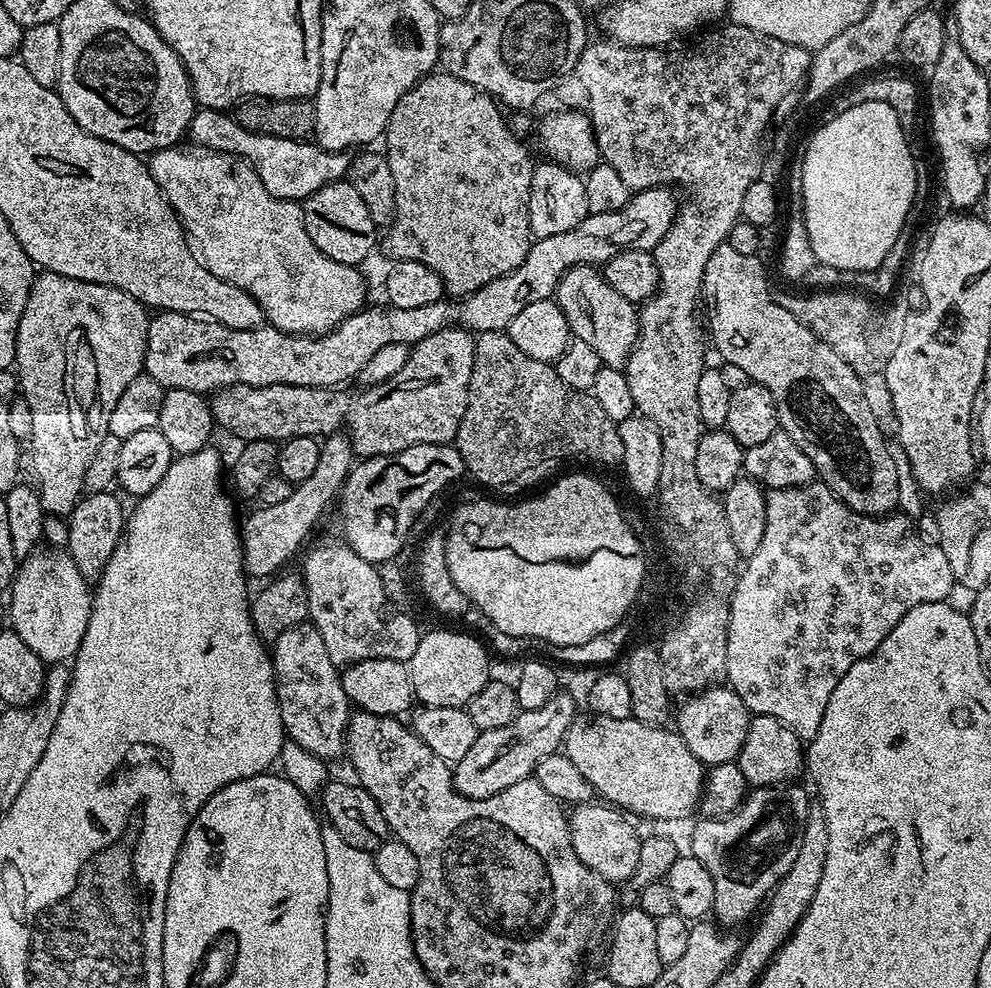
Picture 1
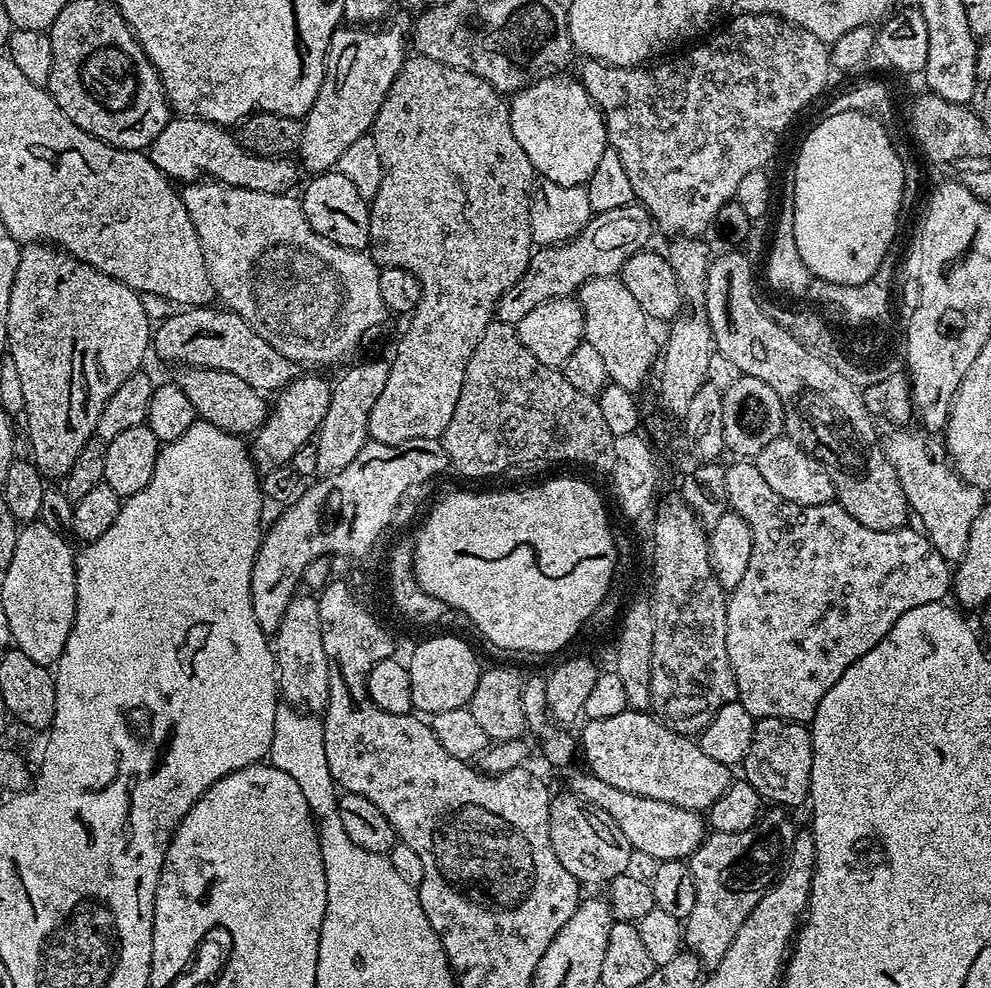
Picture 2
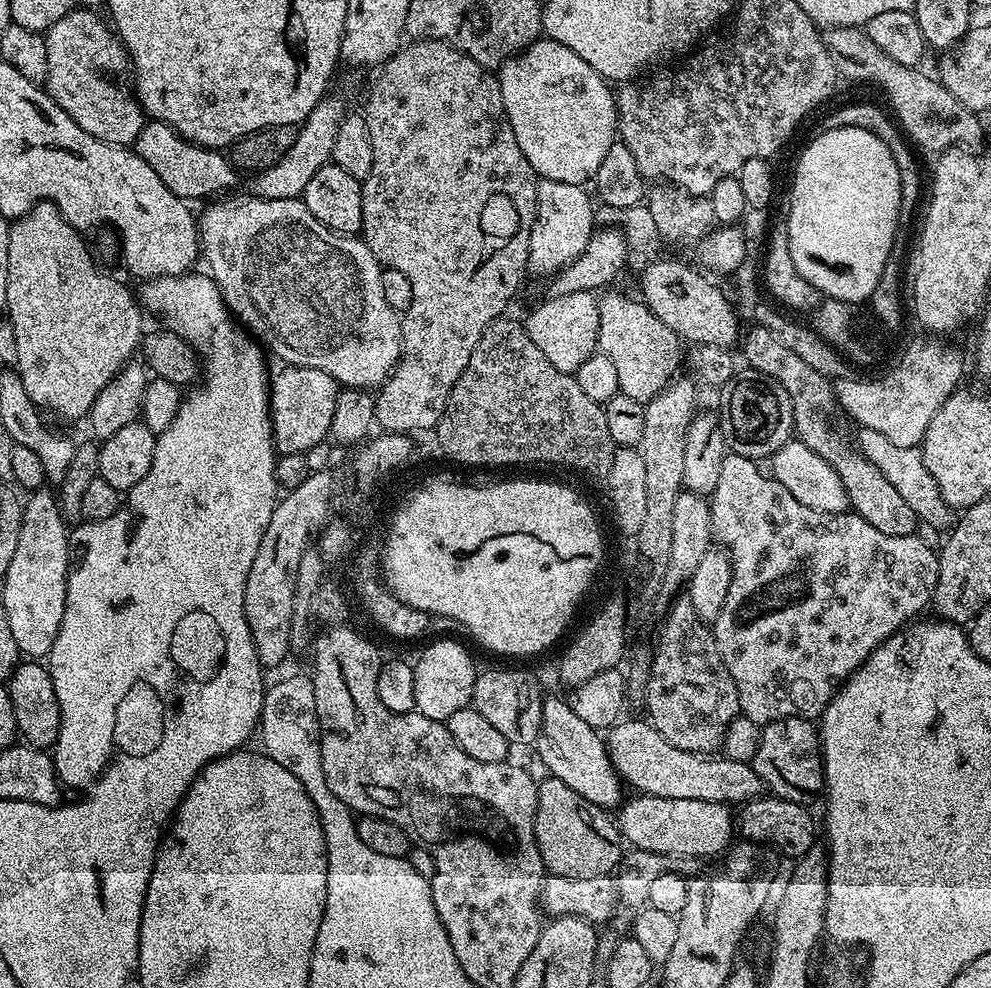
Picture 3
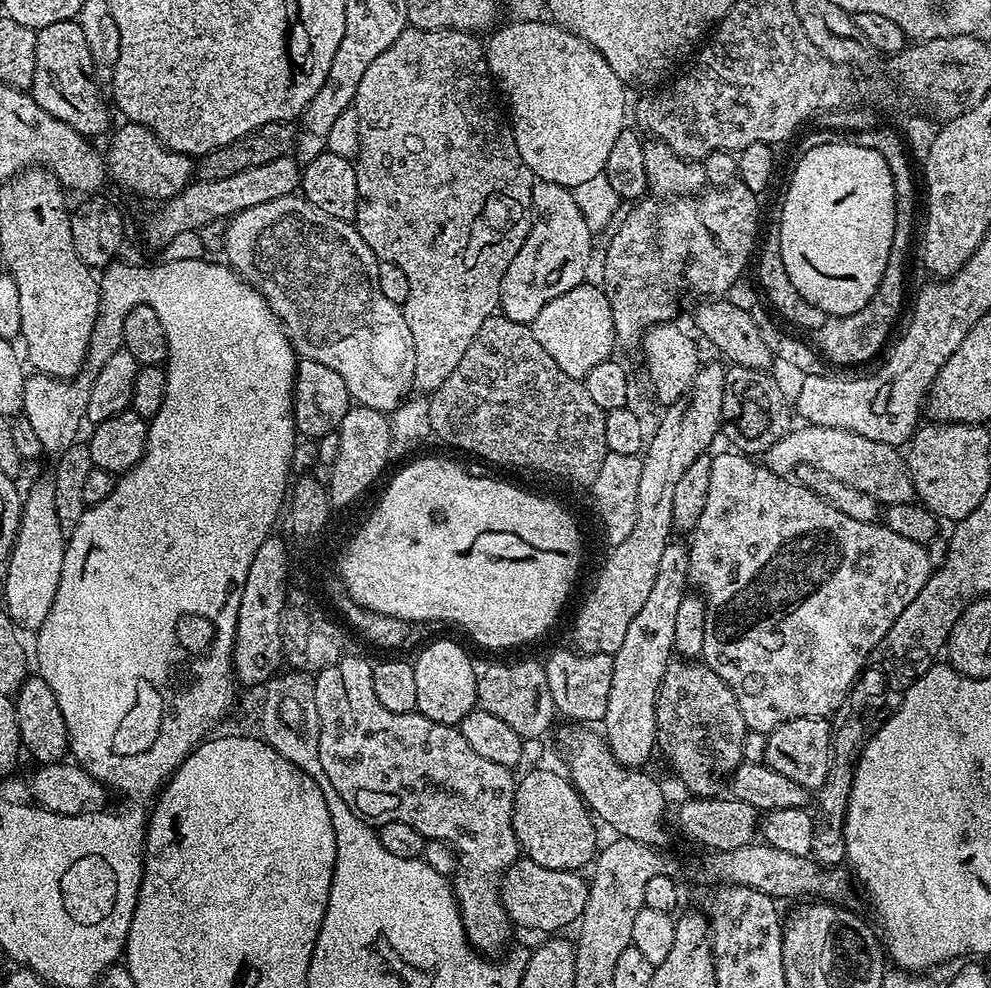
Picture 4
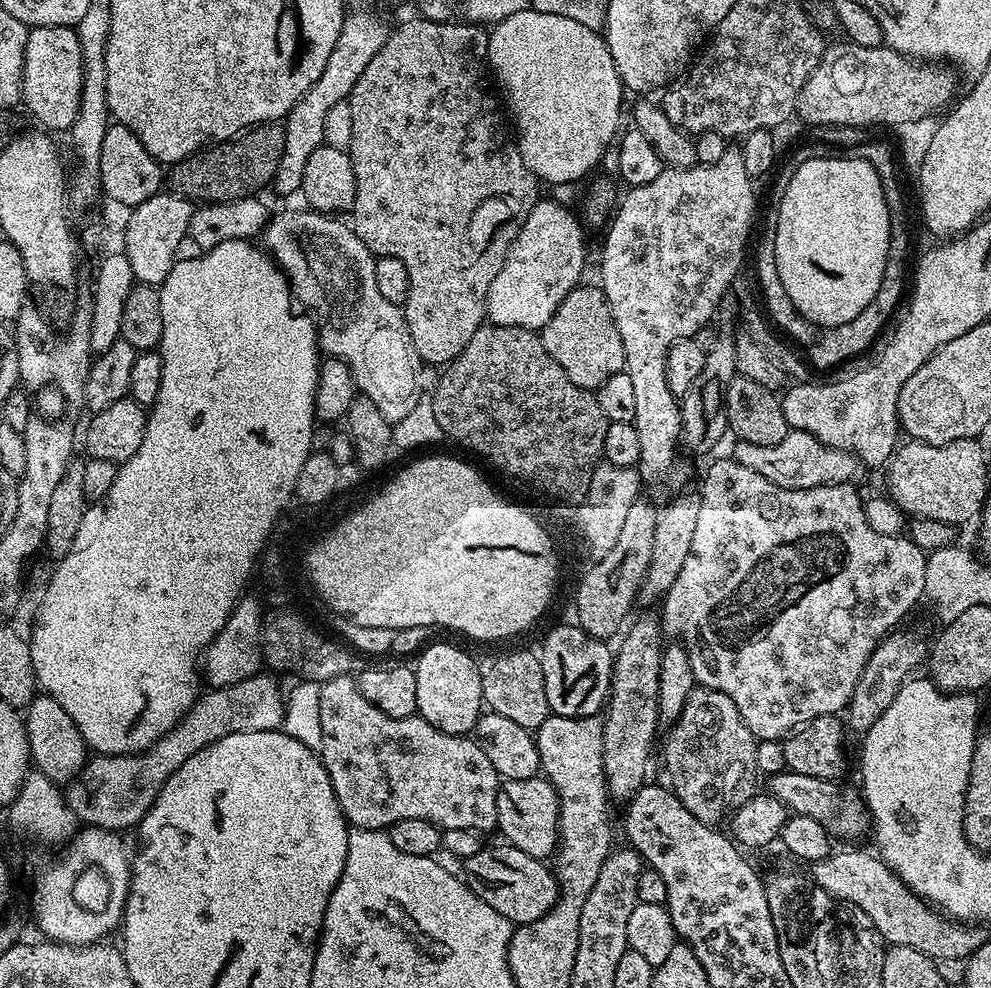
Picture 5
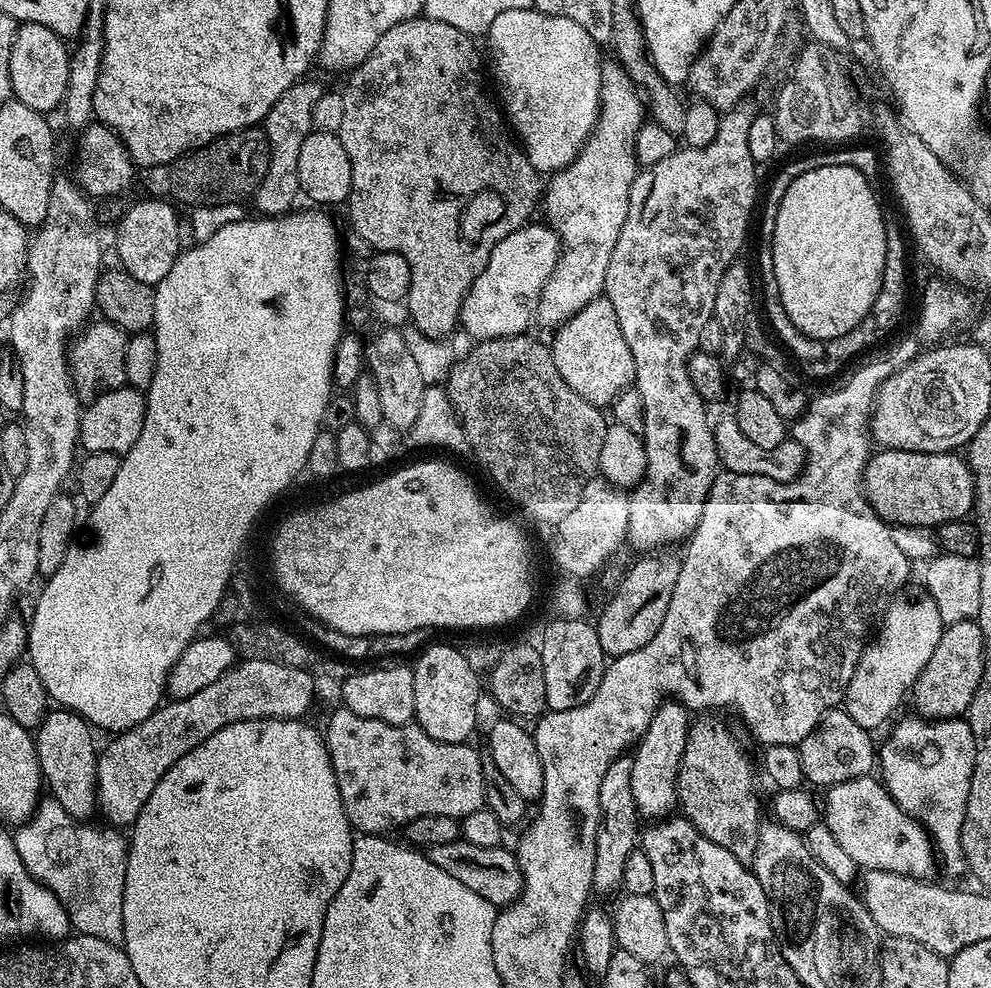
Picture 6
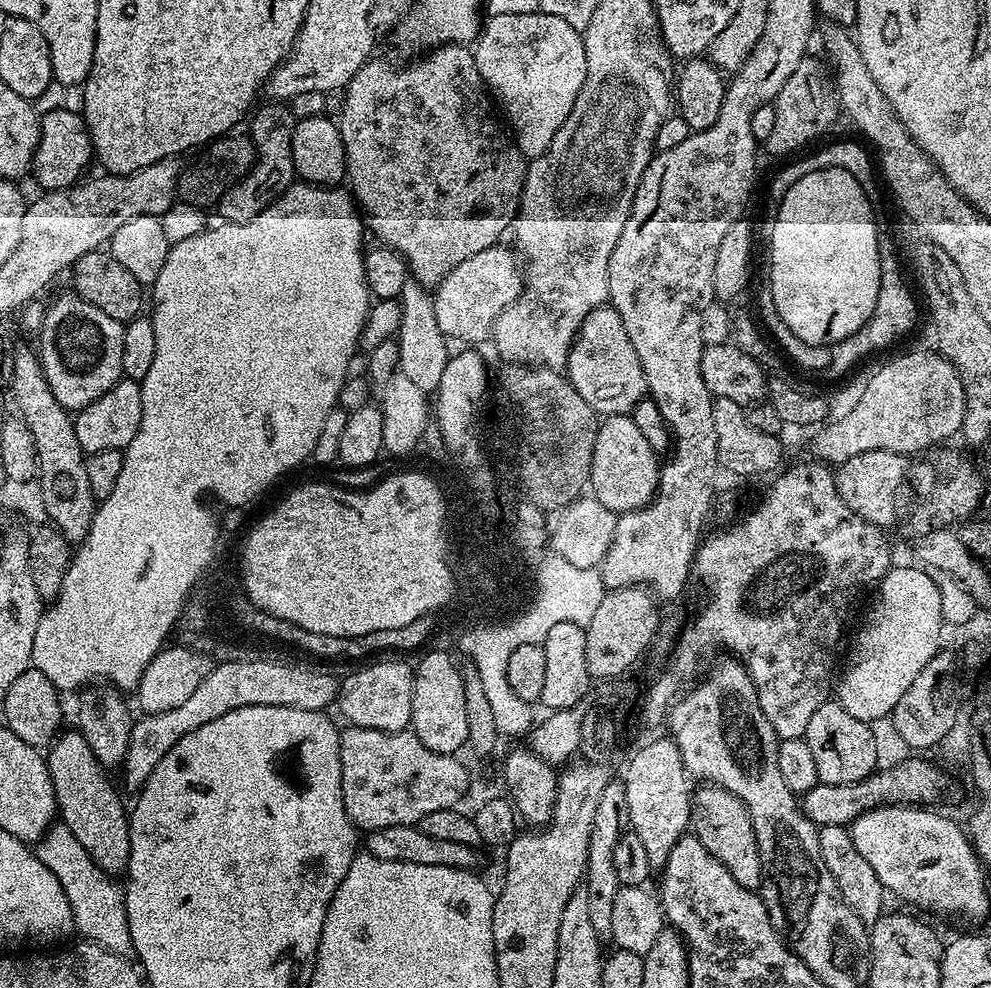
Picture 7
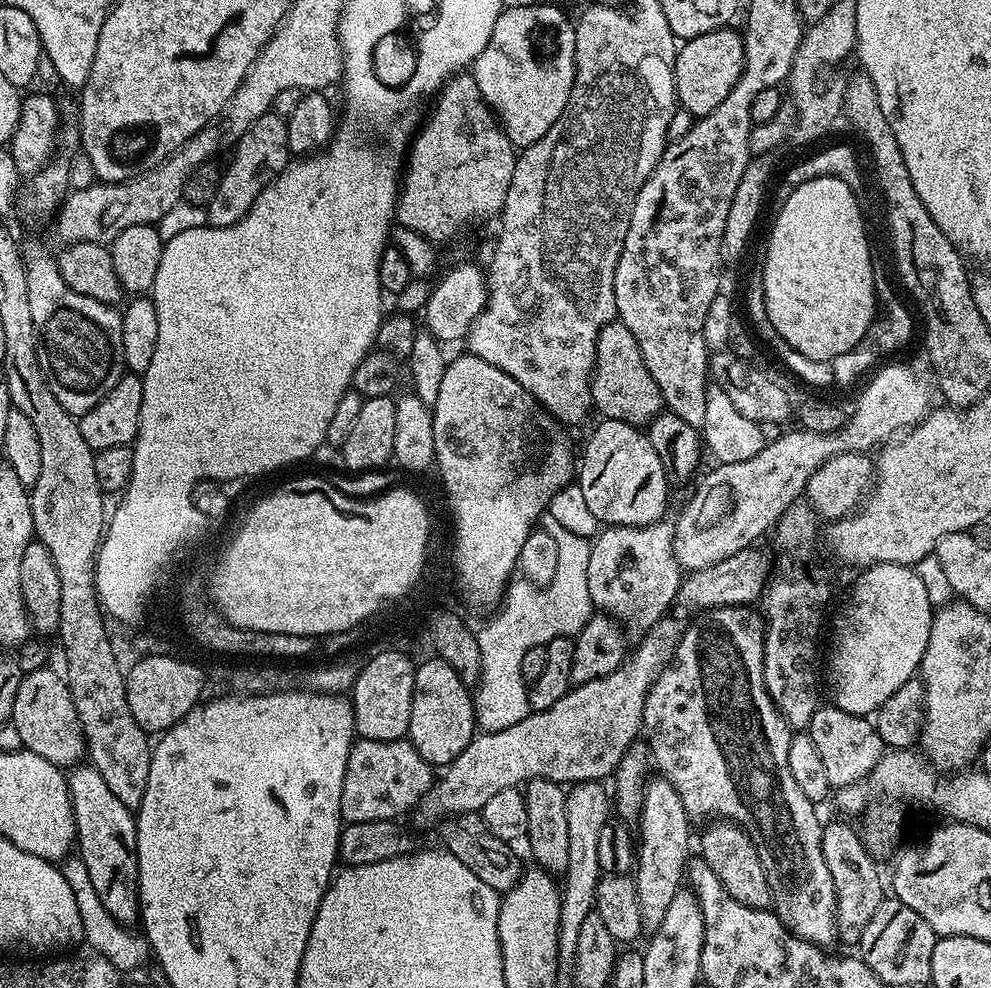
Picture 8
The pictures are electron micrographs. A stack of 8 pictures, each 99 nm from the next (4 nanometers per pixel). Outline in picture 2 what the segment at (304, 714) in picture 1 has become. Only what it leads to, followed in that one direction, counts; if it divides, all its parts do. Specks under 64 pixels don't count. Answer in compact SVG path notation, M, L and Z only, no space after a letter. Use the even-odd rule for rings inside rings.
M312 594L293 596L282 622L274 634L278 692L287 703L313 714L323 713L330 694L330 666L326 646L322 646L322 614L318 614L318 599Z

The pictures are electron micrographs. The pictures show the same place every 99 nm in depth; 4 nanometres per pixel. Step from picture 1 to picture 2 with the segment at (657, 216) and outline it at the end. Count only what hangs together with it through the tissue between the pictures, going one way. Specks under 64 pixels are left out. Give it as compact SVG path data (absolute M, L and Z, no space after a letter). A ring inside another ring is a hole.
M639 202L622 206L618 210L595 213L592 221L572 240L555 246L540 246L532 253L532 260L526 266L522 278L502 294L496 303L495 319L504 324L516 325L542 302L550 302L563 296L575 297L581 286L595 276L615 276L620 268L634 254L649 247L648 239L654 232L654 221L647 208ZM188 306L173 312L176 312L173 316L155 325L150 341L151 351L169 360L172 366L209 368L238 374L242 382L257 388L262 394L279 393L281 388L296 379L296 361L278 354L278 350L274 350L274 346L270 346L270 342L259 336L236 312L220 306Z

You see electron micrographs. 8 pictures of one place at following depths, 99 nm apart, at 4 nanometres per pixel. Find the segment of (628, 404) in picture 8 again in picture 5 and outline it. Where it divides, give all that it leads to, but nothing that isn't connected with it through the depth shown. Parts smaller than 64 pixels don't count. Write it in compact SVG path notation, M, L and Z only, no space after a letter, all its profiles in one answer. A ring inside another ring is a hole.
M577 286L566 294L550 322L539 329L538 335L542 346L546 346L546 354L566 370L566 378L570 378L574 386L595 390L606 382L606 378L624 371L624 351L604 289L584 287Z

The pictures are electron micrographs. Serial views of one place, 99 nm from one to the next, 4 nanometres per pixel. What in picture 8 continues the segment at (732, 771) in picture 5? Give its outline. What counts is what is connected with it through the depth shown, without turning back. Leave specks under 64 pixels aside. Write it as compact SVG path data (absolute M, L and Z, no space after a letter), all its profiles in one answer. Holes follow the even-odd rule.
M720 818L709 824L712 825L700 836L699 859L705 860L710 870L714 870L722 886L726 886L726 894L730 894L730 898L738 898L742 906L771 909L773 903L768 871L762 866L762 858L758 858L754 842L731 820Z

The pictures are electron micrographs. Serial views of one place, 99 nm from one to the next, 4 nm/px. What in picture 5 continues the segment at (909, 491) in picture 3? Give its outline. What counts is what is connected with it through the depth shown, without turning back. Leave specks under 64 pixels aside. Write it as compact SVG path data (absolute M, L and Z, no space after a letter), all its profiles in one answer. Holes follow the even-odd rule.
M790 430L786 438L782 438L782 442L774 446L754 446L754 442L745 440L739 441L735 446L734 458L742 466L746 466L746 470L754 470L754 474L762 474L770 482L790 490L806 490L823 484L846 484L855 481L855 476L862 469L859 455L823 444L811 430Z

